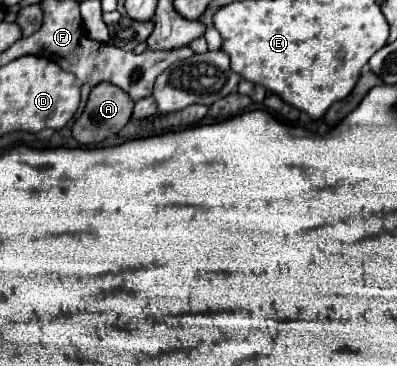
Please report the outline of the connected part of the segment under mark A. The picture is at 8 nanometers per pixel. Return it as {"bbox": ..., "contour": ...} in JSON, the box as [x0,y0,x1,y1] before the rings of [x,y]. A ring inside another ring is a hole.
{"bbox":[72,84,132,146],"contour":[[[114,84],[92,88],[82,116],[72,126],[72,136],[84,146],[100,144],[120,132],[132,114],[132,98]]]}

